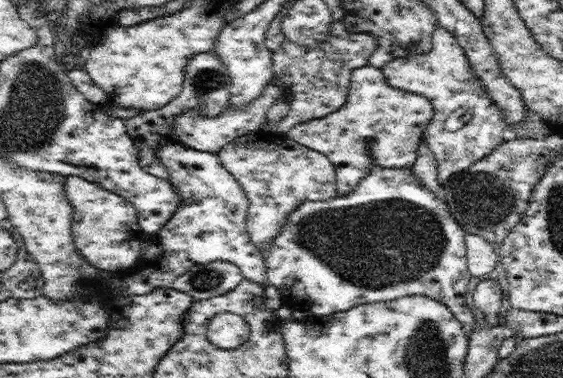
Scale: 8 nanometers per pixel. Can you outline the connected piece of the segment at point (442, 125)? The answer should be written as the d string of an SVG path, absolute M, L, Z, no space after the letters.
M437 26L433 30L431 46L429 52L385 62L381 74L391 88L425 96L433 104L433 120L423 130L423 142L437 160L437 180L443 186L451 174L459 174L481 158L487 158L491 150L507 140L507 120L505 112L489 98L483 82L471 72L463 48L457 46L445 28Z

